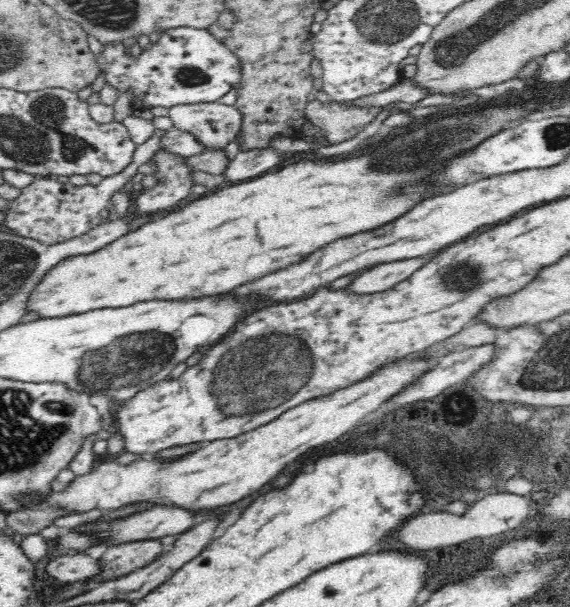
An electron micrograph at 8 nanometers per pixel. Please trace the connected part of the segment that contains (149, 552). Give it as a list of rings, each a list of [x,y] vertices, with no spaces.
[[[160,540],[134,541],[108,547],[101,557],[101,578],[109,581],[126,576],[154,562],[165,552]]]

